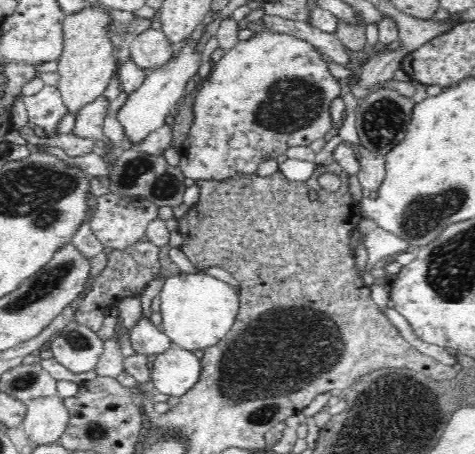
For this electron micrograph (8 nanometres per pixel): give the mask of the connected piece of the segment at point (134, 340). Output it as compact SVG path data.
M143 316L130 332L130 348L142 356L162 354L172 346L170 339L154 326L150 318Z

